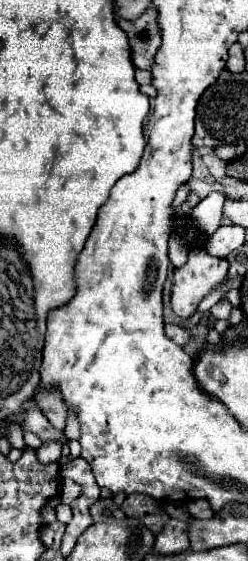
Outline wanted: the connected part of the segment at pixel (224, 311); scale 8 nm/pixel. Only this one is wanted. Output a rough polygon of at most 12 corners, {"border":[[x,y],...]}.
{"border":[[226,299],[210,309],[214,319],[230,319],[230,305]]}

